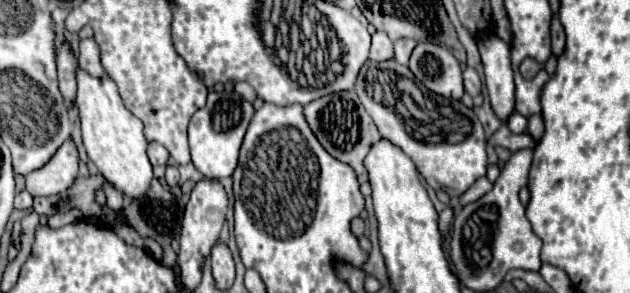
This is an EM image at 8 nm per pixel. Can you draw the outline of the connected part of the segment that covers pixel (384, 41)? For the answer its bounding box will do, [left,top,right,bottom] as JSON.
[371,32,395,62]

